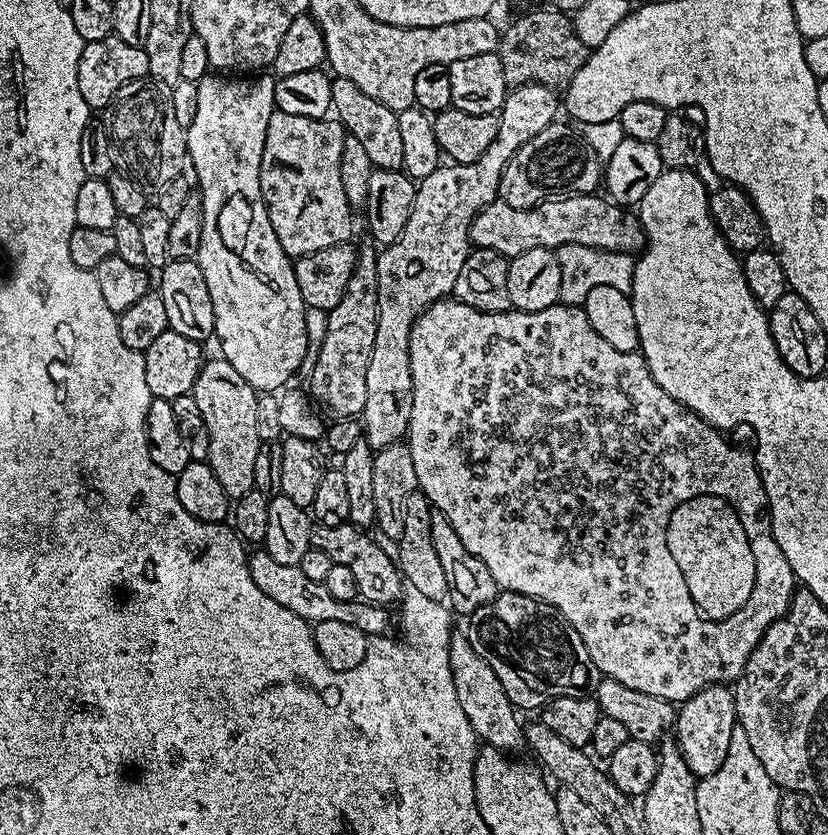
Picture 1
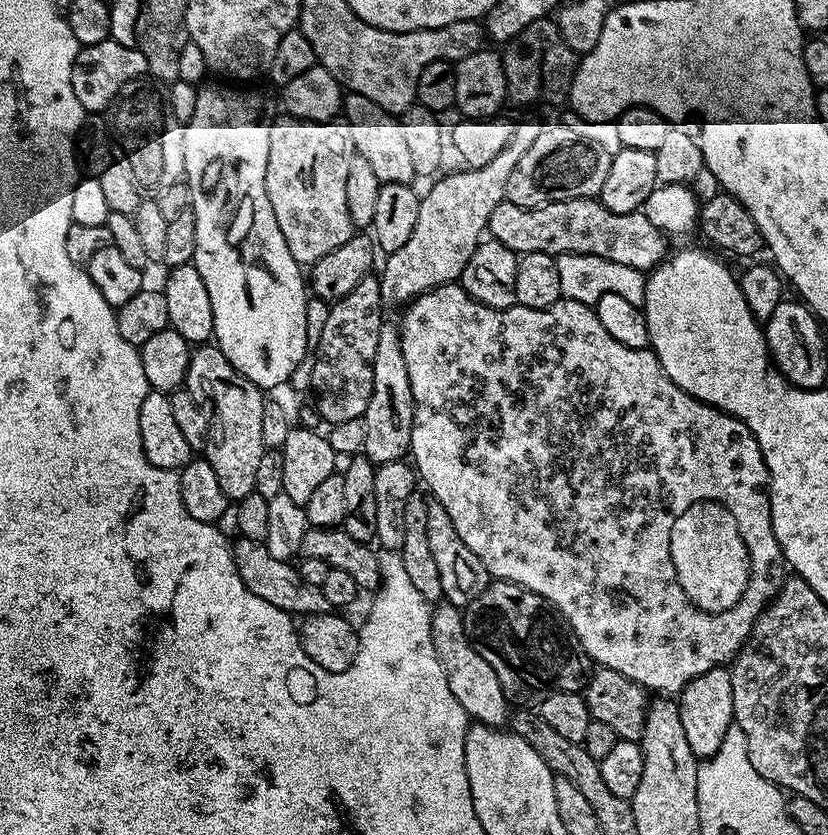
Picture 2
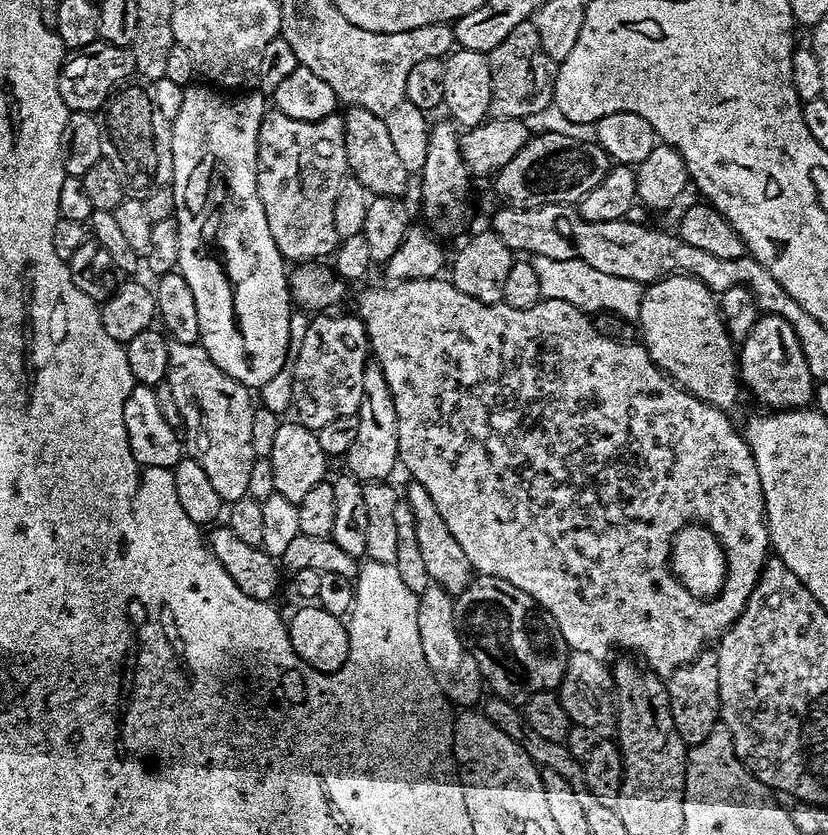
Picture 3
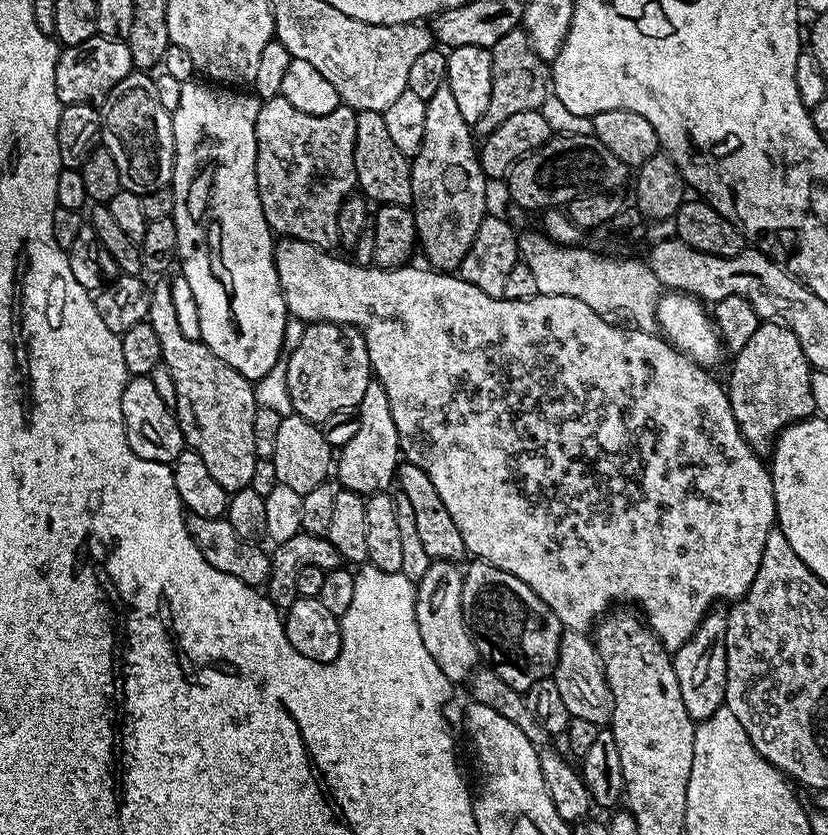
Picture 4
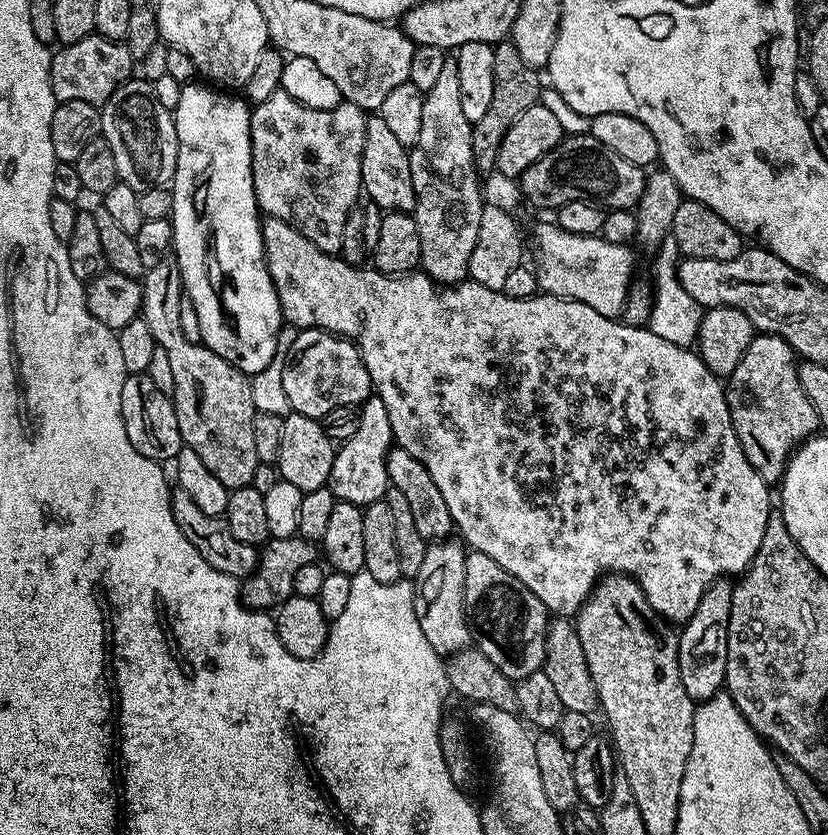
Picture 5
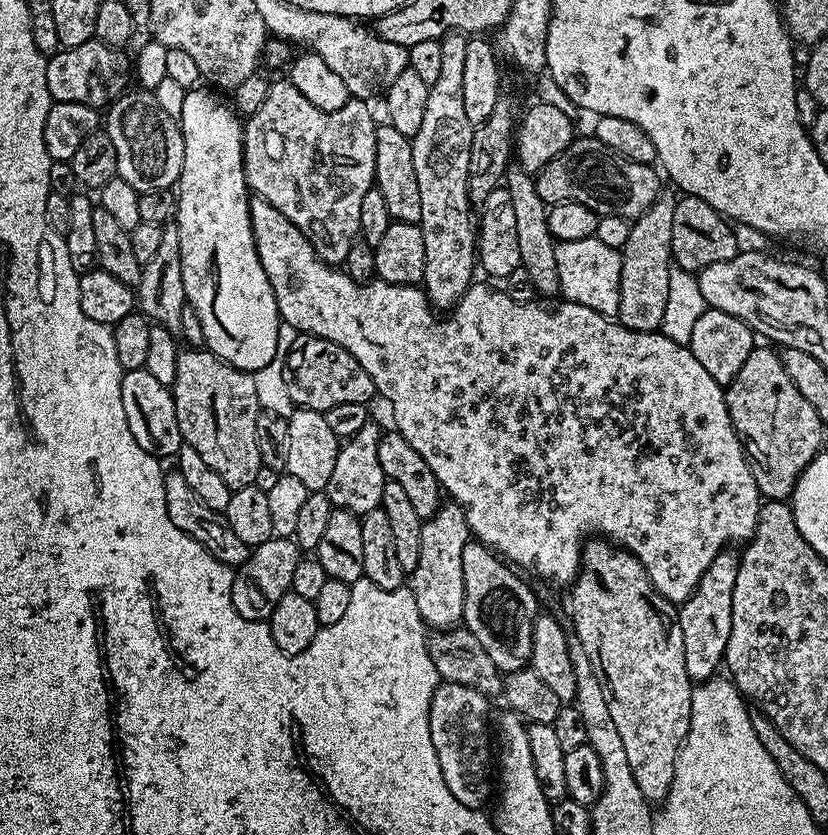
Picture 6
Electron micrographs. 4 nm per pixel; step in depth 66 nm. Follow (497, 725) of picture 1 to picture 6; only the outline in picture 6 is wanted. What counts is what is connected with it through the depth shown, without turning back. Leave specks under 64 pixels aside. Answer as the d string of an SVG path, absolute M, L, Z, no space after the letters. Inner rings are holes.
M455 502L441 503L440 509L430 519L421 523L420 529L422 550L418 553L418 566L410 574L410 587L414 602L418 602L418 614L432 630L457 627L464 619L462 550L466 550L470 543L464 510Z

